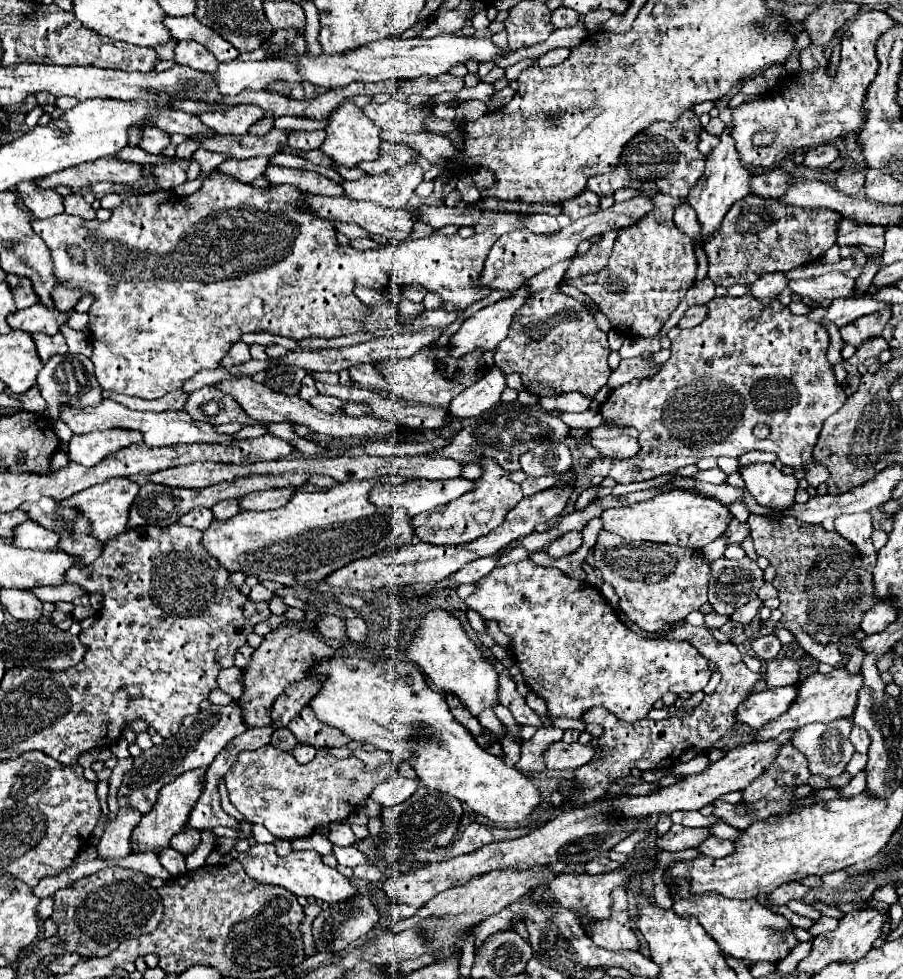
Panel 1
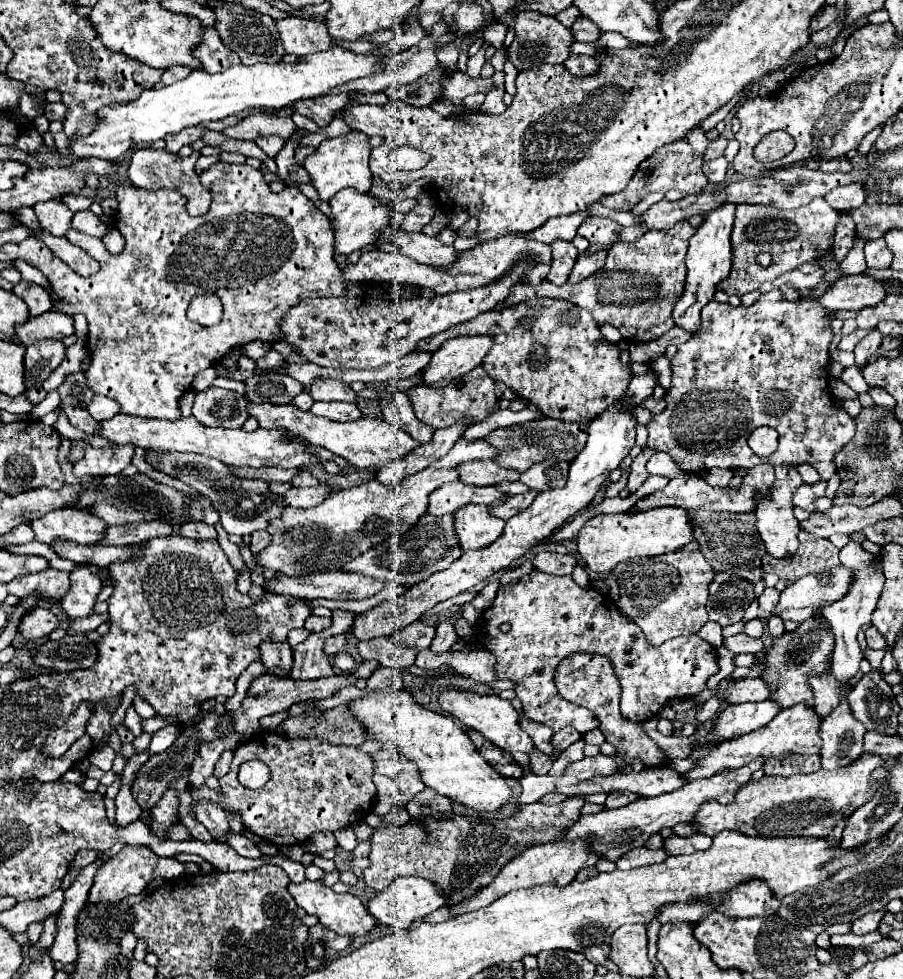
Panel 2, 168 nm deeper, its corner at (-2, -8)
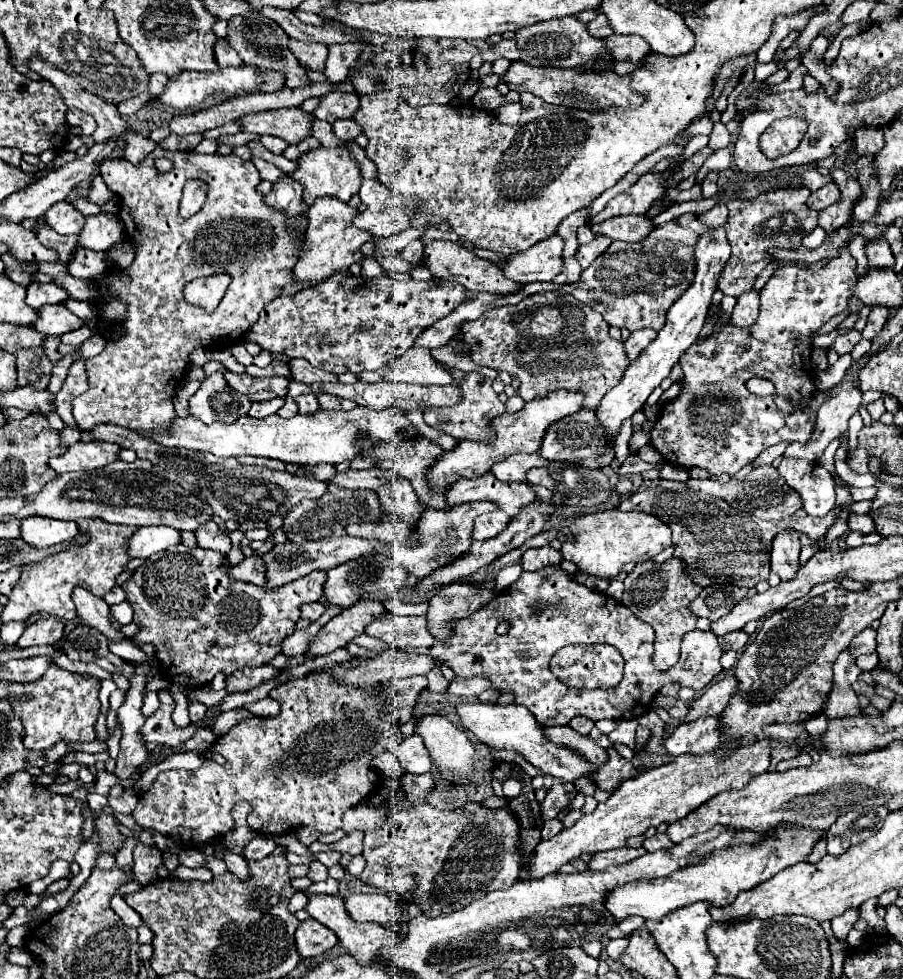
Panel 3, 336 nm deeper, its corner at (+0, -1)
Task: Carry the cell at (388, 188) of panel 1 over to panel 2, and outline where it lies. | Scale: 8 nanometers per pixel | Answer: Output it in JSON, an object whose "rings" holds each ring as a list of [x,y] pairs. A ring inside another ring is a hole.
{"rings":[[[339,190],[329,200],[329,206],[331,206],[331,216],[335,218],[331,220],[335,230],[333,248],[335,248],[335,254],[341,254],[341,256],[349,256],[355,250],[375,244],[379,238],[379,230],[391,224],[391,208],[387,204],[381,204],[377,198],[369,194],[359,194],[357,190]]]}

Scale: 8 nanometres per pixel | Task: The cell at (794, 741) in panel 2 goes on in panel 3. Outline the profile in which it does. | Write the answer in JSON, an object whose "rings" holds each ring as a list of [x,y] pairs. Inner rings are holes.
{"rings":[[[769,723],[769,727],[765,727],[763,739],[753,739],[753,735],[745,735],[745,739],[741,739],[741,743],[733,747],[733,751],[725,751],[721,759],[717,759],[713,751],[705,755],[679,755],[667,765],[649,769],[635,779],[623,781],[605,803],[597,805],[593,815],[583,815],[573,827],[563,829],[547,841],[541,841],[535,847],[529,863],[519,869],[517,881],[541,879],[543,875],[557,873],[565,863],[581,857],[583,853],[595,855],[599,851],[621,849],[627,845],[629,837],[643,835],[649,827],[659,827],[661,823],[671,823],[685,817],[689,811],[697,809],[719,791],[741,789],[751,775],[759,775],[769,769],[769,743],[797,743],[801,735],[807,735],[803,723]]]}

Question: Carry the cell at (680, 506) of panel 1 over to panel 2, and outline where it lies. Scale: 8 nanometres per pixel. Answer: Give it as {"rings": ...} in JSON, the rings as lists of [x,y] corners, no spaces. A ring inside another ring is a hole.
{"rings":[[[667,506],[667,508],[653,508],[647,512],[639,512],[635,516],[599,514],[599,516],[587,520],[585,526],[577,534],[577,552],[581,554],[581,562],[589,570],[593,570],[597,574],[607,574],[623,560],[675,552],[693,540],[695,540],[693,526],[689,522],[687,510]]]}

